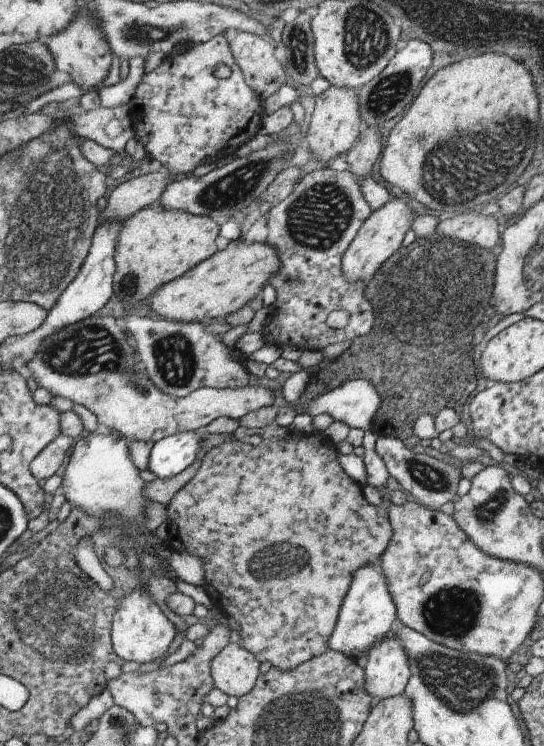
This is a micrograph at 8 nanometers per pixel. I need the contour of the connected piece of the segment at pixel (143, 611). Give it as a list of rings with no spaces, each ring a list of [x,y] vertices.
[[[139,585],[130,594],[125,595],[113,616],[111,628],[111,643],[113,651],[125,662],[156,662],[168,653],[168,646],[172,644],[176,630],[174,623],[160,610],[152,598],[140,592]]]

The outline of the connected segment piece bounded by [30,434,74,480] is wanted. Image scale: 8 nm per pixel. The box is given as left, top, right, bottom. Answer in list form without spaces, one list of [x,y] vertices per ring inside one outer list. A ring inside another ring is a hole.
[[[58,435],[38,456],[30,463],[30,470],[37,480],[46,480],[58,472],[64,462],[64,454],[72,448],[74,438]]]

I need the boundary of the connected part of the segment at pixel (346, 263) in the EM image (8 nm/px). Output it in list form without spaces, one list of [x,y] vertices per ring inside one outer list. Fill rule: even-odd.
[[[394,194],[392,195],[385,207],[372,212],[366,219],[366,222],[362,224],[348,248],[343,252],[341,271],[349,283],[363,281],[368,284],[369,280],[374,278],[377,270],[381,268],[384,262],[388,261],[402,246],[404,235],[415,220],[414,212],[408,203],[395,199]]]

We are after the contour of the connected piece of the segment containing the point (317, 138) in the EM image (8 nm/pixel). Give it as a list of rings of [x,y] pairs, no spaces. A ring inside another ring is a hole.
[[[330,85],[324,92],[314,96],[314,111],[310,116],[310,124],[305,136],[307,146],[313,154],[313,160],[324,163],[331,161],[340,154],[347,153],[360,134],[361,116],[359,98],[355,89],[340,88]]]

